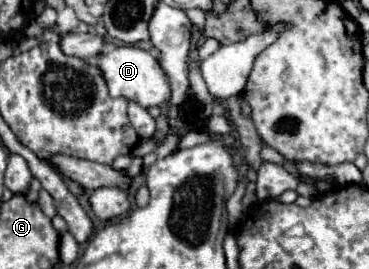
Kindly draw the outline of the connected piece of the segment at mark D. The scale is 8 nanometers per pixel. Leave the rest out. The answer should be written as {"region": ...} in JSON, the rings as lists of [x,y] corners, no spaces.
{"region":[[[137,46],[107,48],[97,58],[97,64],[103,70],[103,76],[109,84],[109,94],[113,98],[123,96],[127,100],[133,100],[133,102],[141,104],[143,108],[161,106],[161,104],[169,102],[169,98],[171,98],[171,84],[167,82],[167,74],[149,50],[143,50],[143,48],[137,48]]]}

